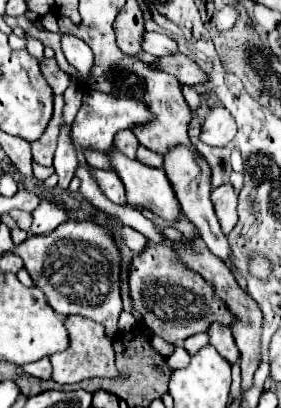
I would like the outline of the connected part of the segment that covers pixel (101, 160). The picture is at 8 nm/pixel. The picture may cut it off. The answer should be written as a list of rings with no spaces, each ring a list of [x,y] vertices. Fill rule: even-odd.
[[[85,150],[85,158],[87,158],[87,164],[93,166],[93,168],[107,168],[107,170],[111,170],[111,162],[109,162],[109,156],[105,152]]]

